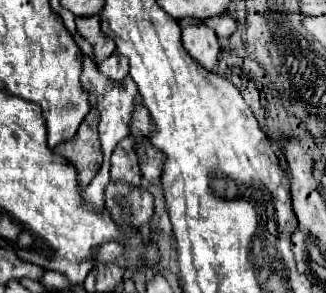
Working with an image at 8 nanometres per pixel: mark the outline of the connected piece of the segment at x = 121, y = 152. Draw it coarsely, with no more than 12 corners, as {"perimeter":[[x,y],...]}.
{"perimeter":[[134,136],[116,144],[110,178],[140,186]]}

